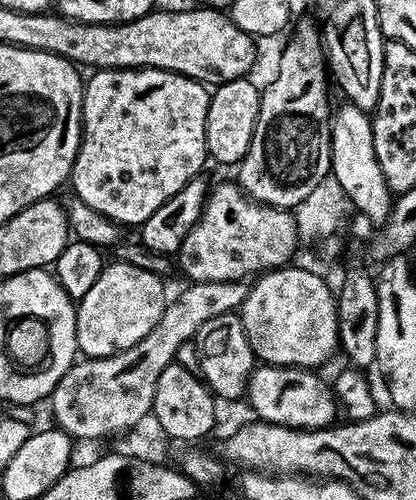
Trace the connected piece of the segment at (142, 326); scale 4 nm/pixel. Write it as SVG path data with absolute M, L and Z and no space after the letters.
M112 262L105 265L104 271L94 280L94 288L86 292L86 296L78 299L76 306L77 348L84 358L105 358L111 354L122 352L126 348L134 348L138 340L142 340L152 331L154 324L162 316L166 305L164 286L156 274L151 274L144 266L135 266L132 262Z

